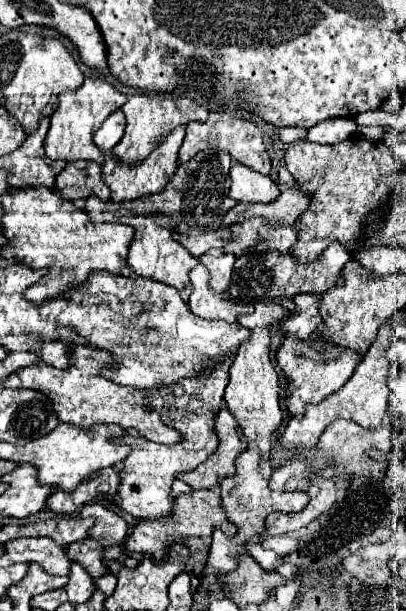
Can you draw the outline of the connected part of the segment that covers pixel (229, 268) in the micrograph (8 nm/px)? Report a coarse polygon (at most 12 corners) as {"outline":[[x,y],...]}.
{"outline":[[209,250],[199,262],[209,270],[209,288],[223,294],[235,256]]}

